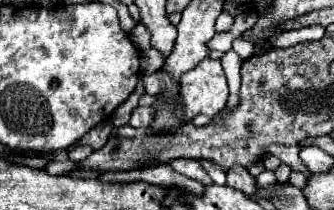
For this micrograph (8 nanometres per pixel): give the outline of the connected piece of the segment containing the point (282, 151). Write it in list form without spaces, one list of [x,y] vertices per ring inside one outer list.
[[[270,145],[270,149],[266,149],[266,153],[276,155],[282,163],[286,163],[288,167],[292,167],[292,171],[300,171],[306,177],[310,177],[312,173],[302,165],[302,159],[298,157],[300,153],[300,145]]]

